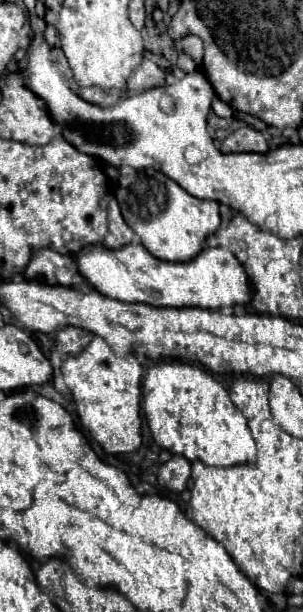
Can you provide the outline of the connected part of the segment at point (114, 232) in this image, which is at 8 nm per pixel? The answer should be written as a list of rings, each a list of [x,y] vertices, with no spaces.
[[[113,197],[107,199],[107,225],[109,225],[109,231],[103,237],[103,241],[101,241],[103,247],[121,247],[121,245],[131,243],[131,239],[133,239],[135,233],[123,221],[123,217],[119,213],[119,207],[117,207],[117,203],[115,203]]]

